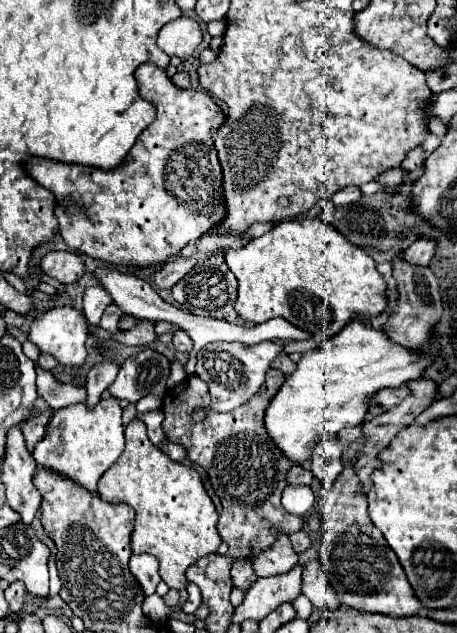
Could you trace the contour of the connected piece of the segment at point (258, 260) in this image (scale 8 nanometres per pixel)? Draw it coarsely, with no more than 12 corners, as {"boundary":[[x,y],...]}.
{"boundary":[[320,218],[226,250],[246,322],[324,342],[386,310],[374,260]]}

